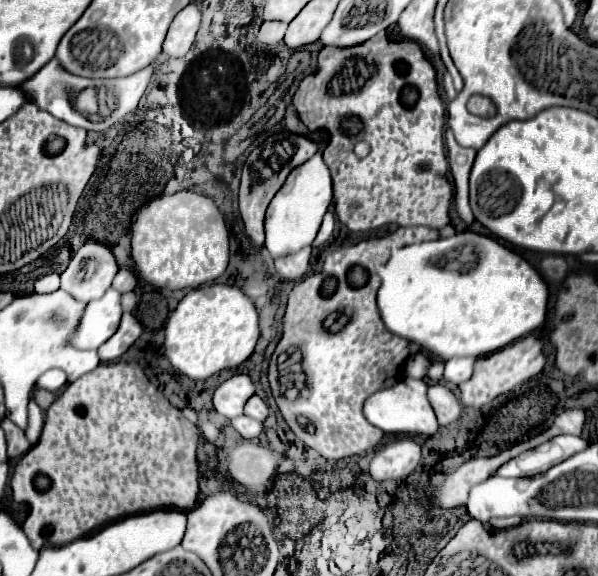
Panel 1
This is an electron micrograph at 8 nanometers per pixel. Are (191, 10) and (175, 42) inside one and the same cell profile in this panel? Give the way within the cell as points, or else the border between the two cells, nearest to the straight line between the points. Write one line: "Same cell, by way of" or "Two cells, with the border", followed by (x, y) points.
Same cell, by way of (186, 26)

